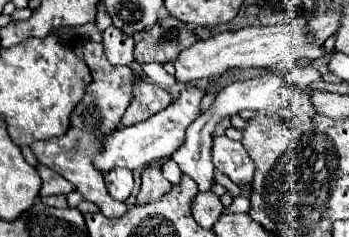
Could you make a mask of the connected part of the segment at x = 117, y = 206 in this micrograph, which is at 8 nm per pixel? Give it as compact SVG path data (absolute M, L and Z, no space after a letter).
M69 33L59 39L63 45L73 49L73 53L87 63L87 67L91 69L91 85L85 87L83 99L79 101L79 105L75 105L69 117L69 129L61 137L53 137L49 141L37 141L35 145L31 145L31 149L39 163L43 161L49 169L57 171L61 177L71 181L73 187L83 195L83 199L99 205L101 211L107 213L107 217L119 217L127 211L127 205L109 197L109 191L103 181L103 173L95 169L93 159L95 153L101 153L101 143L107 139L107 135L119 127L121 117L133 99L133 81L139 79L139 75L135 75L127 65L111 65L107 61L103 45L99 43L85 41Z

